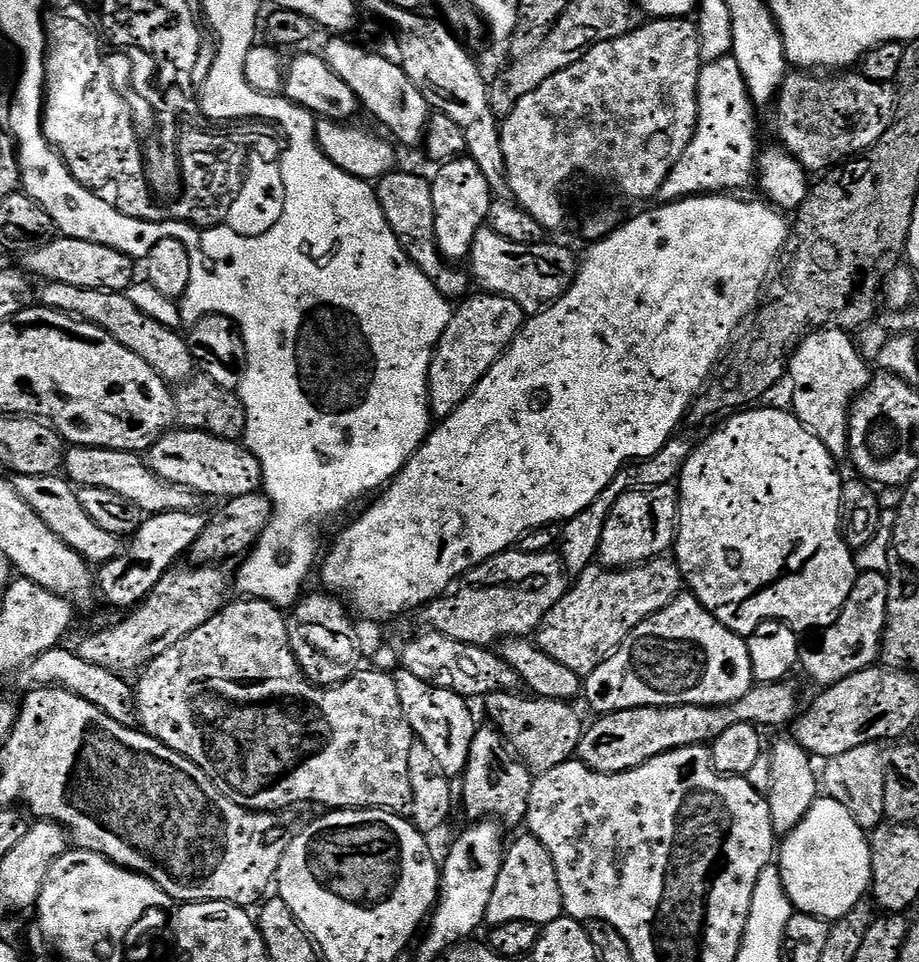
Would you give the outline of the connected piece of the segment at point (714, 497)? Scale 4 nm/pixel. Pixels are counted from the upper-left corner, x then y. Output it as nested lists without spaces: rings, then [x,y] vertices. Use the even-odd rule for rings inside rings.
[[[752,406],[747,410],[737,410],[727,417],[721,428],[716,428],[704,441],[693,447],[692,453],[684,459],[684,465],[678,473],[678,527],[674,541],[674,559],[685,585],[690,587],[691,595],[700,601],[722,626],[736,632],[742,637],[749,637],[762,622],[767,620],[783,620],[797,630],[817,628],[823,630],[836,621],[840,615],[846,598],[850,598],[850,590],[854,590],[854,582],[858,575],[853,549],[840,534],[840,499],[842,498],[842,475],[836,469],[837,457],[822,446],[819,438],[804,425],[795,412],[780,408],[764,408]]]

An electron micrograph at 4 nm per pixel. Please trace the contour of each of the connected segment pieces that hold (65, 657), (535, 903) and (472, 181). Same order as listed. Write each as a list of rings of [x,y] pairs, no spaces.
[[[57,646],[46,650],[38,658],[34,658],[29,664],[24,665],[18,672],[20,684],[24,690],[33,686],[55,686],[65,688],[80,698],[86,698],[86,702],[94,702],[102,714],[110,714],[114,722],[132,726],[136,719],[136,693],[131,683],[127,684],[125,677],[119,672],[112,672],[106,666],[98,666],[94,662],[86,662],[80,657],[79,651],[72,652],[65,646]]]
[[[530,834],[523,835],[513,844],[511,841],[507,845],[494,894],[490,894],[486,917],[489,925],[530,922],[543,926],[565,915],[562,890],[558,886],[558,873],[554,870],[554,858],[550,858],[546,846],[542,846],[538,838]]]
[[[469,156],[460,157],[458,160],[445,161],[436,170],[436,176],[431,179],[431,197],[434,203],[434,224],[435,240],[438,242],[439,252],[445,260],[449,262],[462,262],[471,255],[472,242],[488,221],[490,206],[493,202],[492,192],[489,190],[489,183],[482,175],[482,170],[478,169],[478,164]]]

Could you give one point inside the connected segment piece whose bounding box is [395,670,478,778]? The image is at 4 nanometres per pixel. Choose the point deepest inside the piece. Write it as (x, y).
(440, 719)

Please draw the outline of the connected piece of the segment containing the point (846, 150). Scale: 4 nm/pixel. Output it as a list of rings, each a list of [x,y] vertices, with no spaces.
[[[792,70],[785,76],[780,91],[776,93],[776,136],[779,147],[794,157],[809,174],[824,174],[849,158],[868,151],[886,134],[896,119],[898,92],[891,83],[879,84],[859,74],[836,74],[833,80],[823,80],[823,75],[808,70]]]

